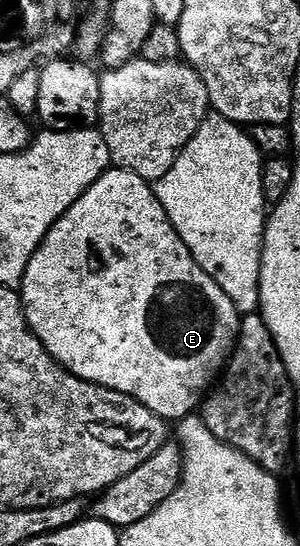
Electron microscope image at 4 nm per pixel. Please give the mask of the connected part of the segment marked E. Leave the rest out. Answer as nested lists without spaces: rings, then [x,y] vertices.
[[[114,167],[108,169],[105,175],[101,175],[101,179],[94,181],[81,195],[81,199],[77,199],[77,203],[73,203],[73,207],[69,207],[69,211],[65,211],[61,219],[57,219],[49,235],[45,235],[41,247],[37,247],[33,259],[29,259],[29,267],[21,282],[21,296],[25,319],[33,335],[41,339],[45,351],[49,351],[49,355],[53,355],[53,359],[57,359],[61,367],[77,375],[77,379],[85,379],[89,383],[97,383],[113,391],[121,391],[121,395],[137,399],[137,403],[149,407],[153,415],[162,417],[168,423],[179,421],[202,406],[209,390],[222,374],[227,358],[235,348],[235,340],[239,337],[241,314],[235,308],[233,299],[229,299],[229,295],[225,295],[225,291],[221,291],[221,287],[217,287],[217,283],[209,279],[205,271],[201,271],[189,247],[185,247],[181,235],[177,235],[173,223],[169,223],[169,215],[165,215],[165,207],[161,207],[152,182],[141,179],[141,175],[133,175],[133,171]]]

